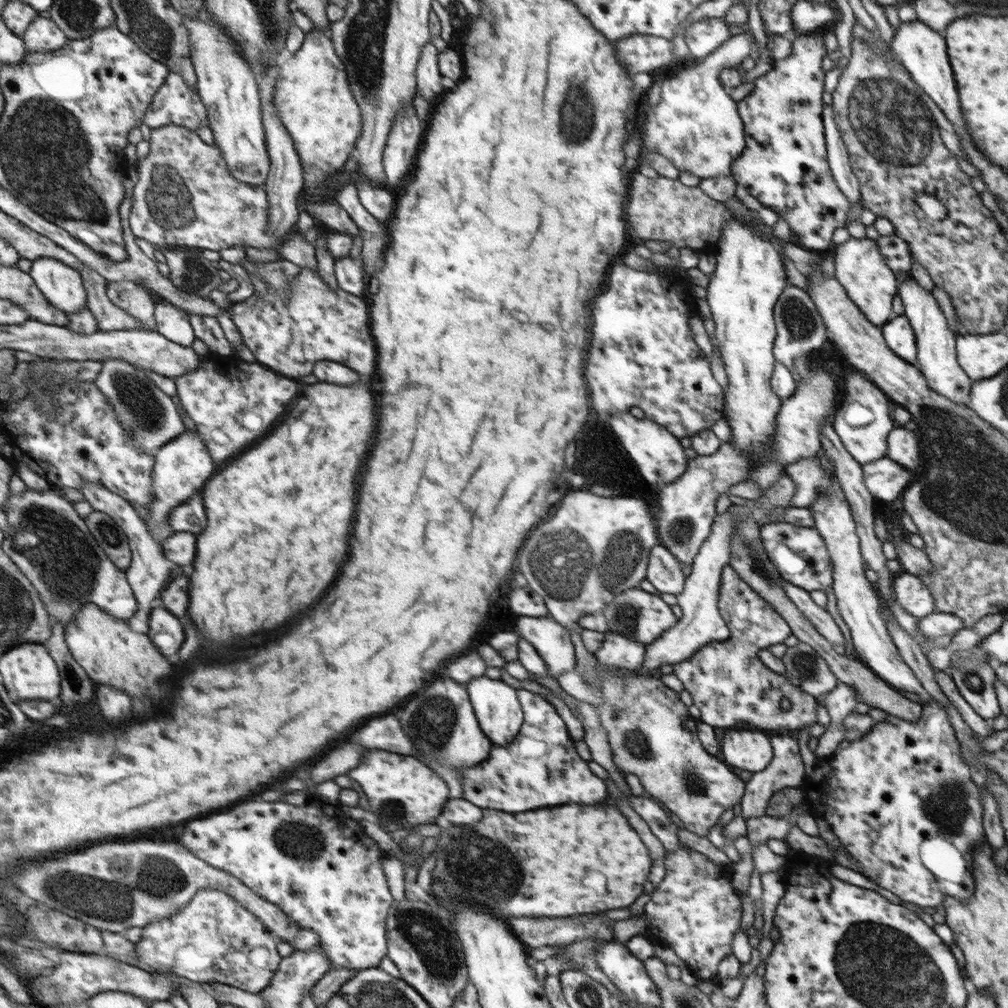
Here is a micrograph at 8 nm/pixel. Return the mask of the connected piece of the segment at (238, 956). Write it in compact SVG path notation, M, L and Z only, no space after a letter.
M204 888L180 913L143 929L143 938L137 943L140 960L150 964L154 971L165 971L188 978L196 983L223 983L252 993L270 988L283 963L278 952L278 936L255 912L226 889Z

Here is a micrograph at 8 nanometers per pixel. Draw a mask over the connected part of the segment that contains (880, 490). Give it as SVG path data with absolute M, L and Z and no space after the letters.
M888 456L861 467L866 490L880 502L895 500L914 480L912 470Z

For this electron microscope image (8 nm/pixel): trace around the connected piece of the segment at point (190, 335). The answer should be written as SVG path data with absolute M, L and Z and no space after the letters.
M157 297L156 316L158 329L164 336L178 344L194 346L198 336L192 322L192 314L165 298Z

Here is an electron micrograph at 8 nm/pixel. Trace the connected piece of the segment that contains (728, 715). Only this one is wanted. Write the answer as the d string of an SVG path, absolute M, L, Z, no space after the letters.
M727 565L721 575L718 598L720 615L726 621L729 638L721 641L710 641L698 652L694 652L688 660L673 664L673 673L682 681L701 712L700 720L713 727L728 730L728 726L736 724L750 724L756 730L789 729L796 731L808 724L816 724L816 697L802 692L800 688L792 686L790 680L780 673L774 672L763 663L760 651L776 644L783 644L792 635L788 623L772 608L772 605L758 595L748 583L740 579L732 566Z

